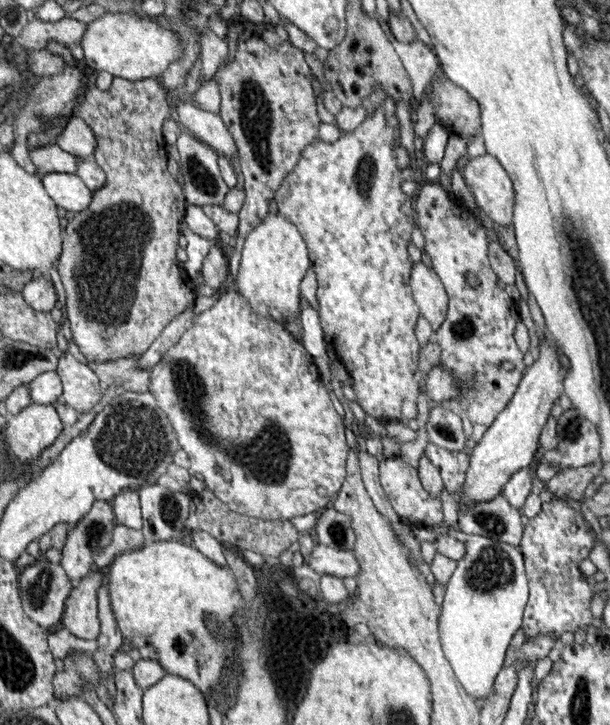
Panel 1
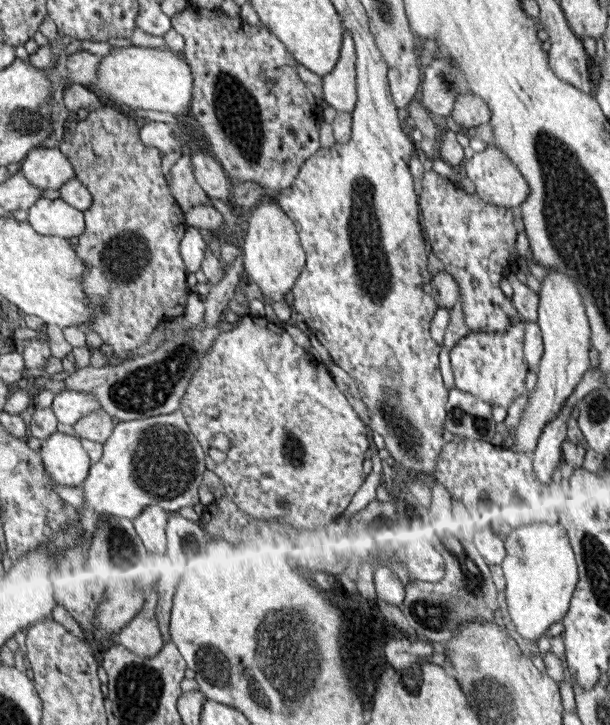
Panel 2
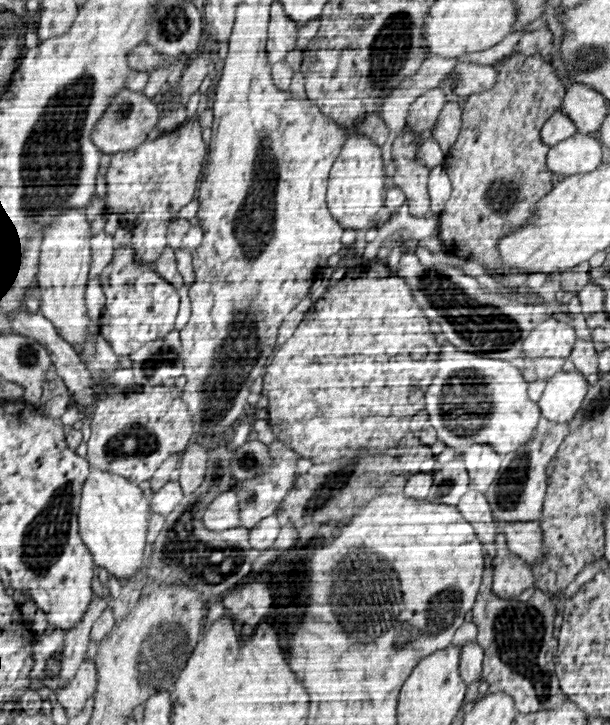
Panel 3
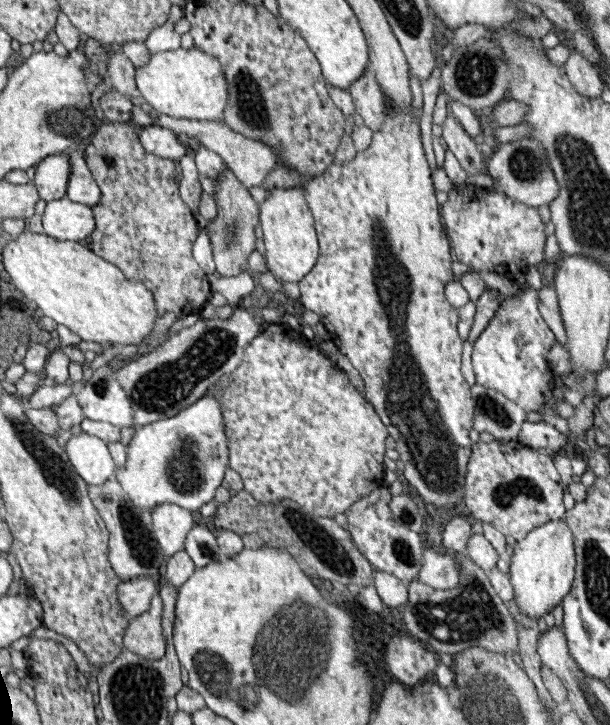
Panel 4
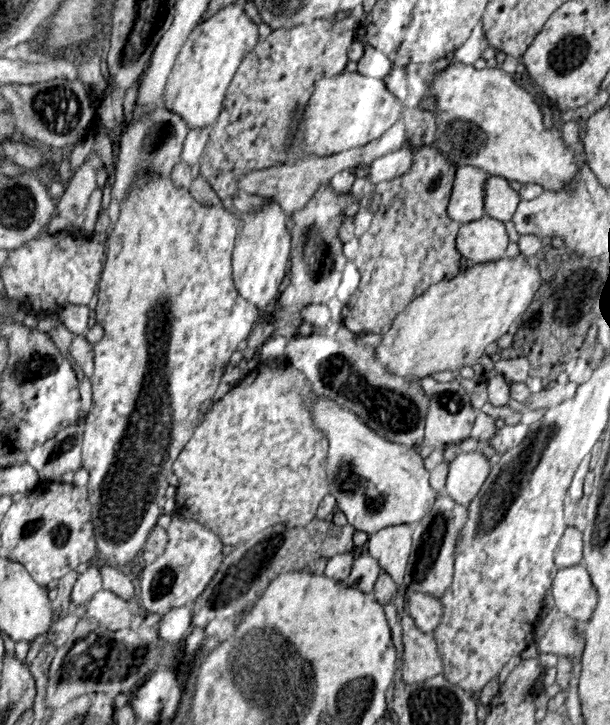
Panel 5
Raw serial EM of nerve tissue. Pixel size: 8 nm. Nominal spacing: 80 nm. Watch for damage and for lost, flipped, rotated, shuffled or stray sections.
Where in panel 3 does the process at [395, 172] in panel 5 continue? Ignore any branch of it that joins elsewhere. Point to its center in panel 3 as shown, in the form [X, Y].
[475, 78]

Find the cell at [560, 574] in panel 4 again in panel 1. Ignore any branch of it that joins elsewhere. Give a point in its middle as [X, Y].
[484, 604]

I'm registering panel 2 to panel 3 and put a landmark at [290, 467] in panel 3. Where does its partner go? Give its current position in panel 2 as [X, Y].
[347, 528]

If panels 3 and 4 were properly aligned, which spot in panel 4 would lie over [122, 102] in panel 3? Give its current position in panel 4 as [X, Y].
[518, 155]

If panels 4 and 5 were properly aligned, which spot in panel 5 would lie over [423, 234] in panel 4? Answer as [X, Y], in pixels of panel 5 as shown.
[129, 269]

